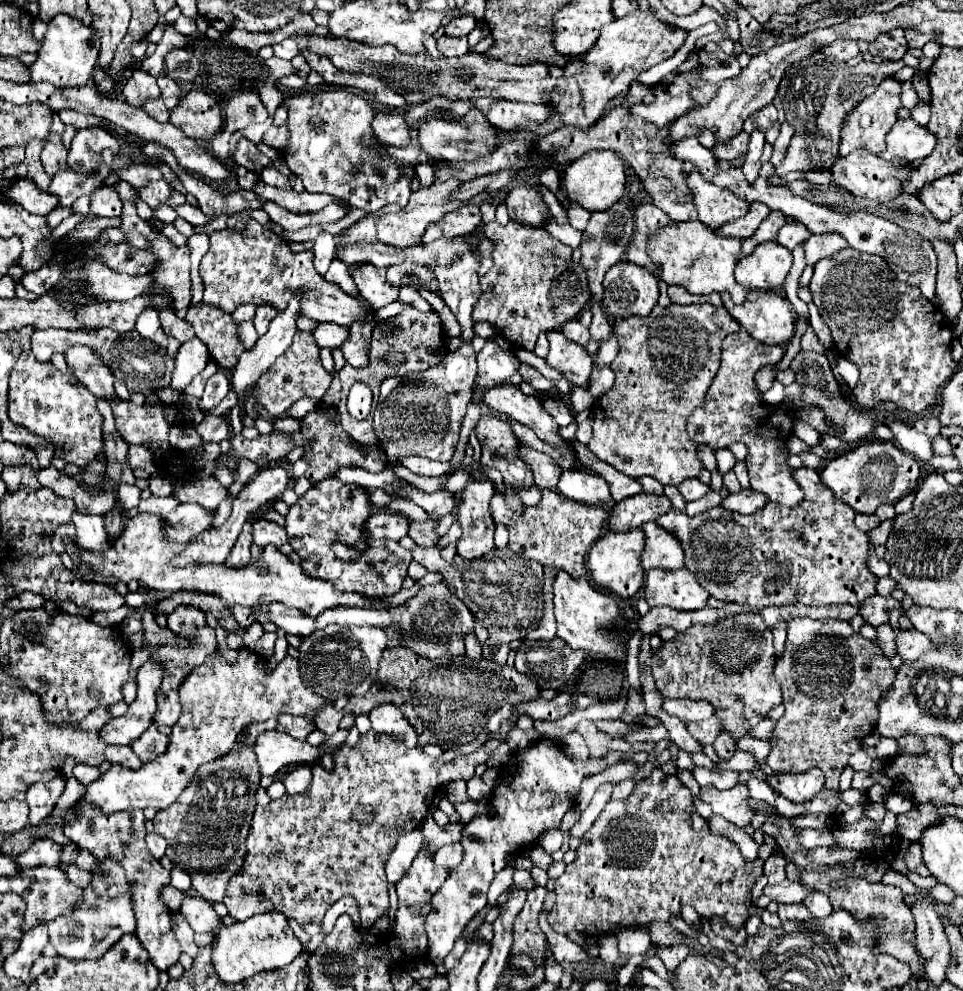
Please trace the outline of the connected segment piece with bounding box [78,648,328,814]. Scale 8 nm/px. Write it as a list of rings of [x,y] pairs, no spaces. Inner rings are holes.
[[[242,650],[234,664],[226,664],[224,658],[206,658],[204,664],[192,670],[192,674],[180,686],[182,714],[172,726],[168,750],[154,762],[144,764],[140,770],[130,770],[114,764],[96,782],[86,786],[86,794],[78,798],[78,804],[94,804],[104,814],[136,808],[168,808],[180,792],[192,782],[196,770],[220,756],[226,756],[234,746],[236,734],[254,722],[266,722],[280,714],[290,716],[314,716],[314,712],[326,704],[322,696],[316,696],[302,684],[298,672],[298,660],[286,656],[276,670],[268,668],[266,660],[258,654]]]

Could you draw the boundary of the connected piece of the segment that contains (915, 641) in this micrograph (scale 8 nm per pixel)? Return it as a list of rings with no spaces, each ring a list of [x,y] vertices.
[[[902,630],[900,634],[896,634],[896,644],[898,644],[898,656],[904,662],[914,662],[924,652],[934,648],[934,642],[918,630]]]

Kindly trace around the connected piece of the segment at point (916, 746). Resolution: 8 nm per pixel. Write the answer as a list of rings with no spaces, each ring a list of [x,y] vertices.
[[[902,736],[896,740],[898,748],[906,748],[906,752],[914,754],[914,752],[922,752],[922,738],[920,736]]]

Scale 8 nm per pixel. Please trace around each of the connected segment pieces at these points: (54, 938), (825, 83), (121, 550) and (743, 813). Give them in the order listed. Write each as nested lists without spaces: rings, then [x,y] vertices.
[[[106,858],[100,862],[102,872],[94,874],[88,888],[84,888],[84,900],[78,902],[70,916],[58,916],[48,924],[50,942],[58,954],[80,960],[80,958],[98,958],[102,956],[122,934],[136,930],[136,916],[132,906],[130,882],[124,874],[124,868],[118,860]]]
[[[814,54],[810,60],[798,64],[798,68],[790,68],[790,72],[786,72],[786,76],[782,78],[778,96],[782,98],[786,122],[794,128],[794,136],[786,158],[780,166],[776,166],[776,174],[786,176],[788,172],[802,172],[804,168],[815,170],[818,161],[827,161],[827,167],[833,164],[838,158],[842,120],[862,98],[874,92],[874,88],[886,76],[896,73],[904,66],[904,60],[889,60],[881,61],[880,64],[860,62],[852,68],[846,62],[838,62],[836,58],[830,58],[826,54]]]
[[[136,514],[134,518],[128,520],[126,524],[126,532],[122,532],[122,536],[118,540],[114,540],[114,544],[110,544],[108,550],[104,552],[82,552],[78,554],[78,550],[74,546],[68,544],[68,538],[66,538],[66,552],[72,556],[72,560],[84,560],[88,562],[94,570],[102,572],[104,576],[114,576],[118,578],[120,582],[130,582],[130,580],[138,580],[142,586],[148,586],[148,588],[154,588],[154,590],[162,590],[162,592],[178,592],[178,590],[190,590],[190,592],[200,592],[200,594],[212,594],[212,596],[220,596],[224,600],[226,606],[246,606],[246,608],[254,608],[258,604],[266,606],[266,604],[272,604],[272,602],[280,602],[288,608],[296,608],[300,610],[302,614],[310,616],[310,618],[318,618],[324,610],[328,608],[338,608],[338,606],[344,606],[344,608],[352,608],[352,606],[358,606],[358,608],[372,608],[372,610],[384,610],[384,608],[390,608],[390,604],[386,604],[382,598],[370,598],[370,596],[362,596],[362,594],[356,594],[356,592],[336,592],[334,584],[328,584],[326,580],[318,580],[314,576],[308,576],[304,574],[302,566],[300,564],[294,564],[286,554],[282,554],[278,548],[274,546],[266,546],[262,548],[260,552],[260,560],[254,562],[254,564],[248,564],[248,566],[242,566],[242,568],[230,568],[226,564],[188,564],[188,566],[172,566],[172,562],[188,548],[190,542],[176,542],[176,540],[170,540],[166,538],[166,530],[168,530],[168,524],[158,518],[156,514]]]
[[[736,784],[730,790],[718,790],[714,786],[702,788],[700,798],[710,804],[714,814],[728,818],[730,822],[750,822],[754,808],[748,804],[750,792],[744,784]]]

